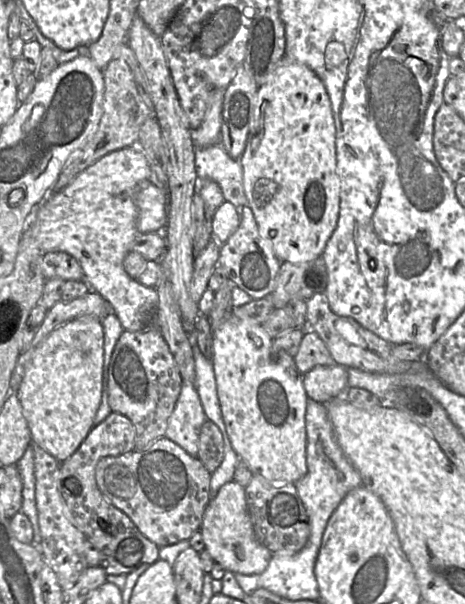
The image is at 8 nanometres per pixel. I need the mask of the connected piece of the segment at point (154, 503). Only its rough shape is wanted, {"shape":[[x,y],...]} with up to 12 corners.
{"shape":[[166,437],[100,459],[102,494],[158,547],[189,540],[211,473]]}

